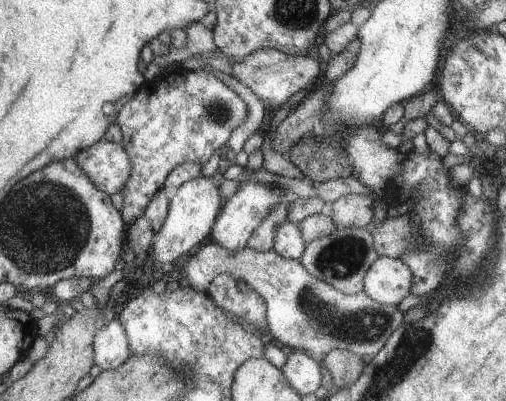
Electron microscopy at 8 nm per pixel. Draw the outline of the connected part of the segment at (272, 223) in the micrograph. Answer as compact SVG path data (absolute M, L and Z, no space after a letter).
M278 189L281 194L277 207L258 225L256 231L248 239L247 247L255 251L272 251L277 224L284 222L287 219L288 209L291 202L294 200L294 195L286 190Z

